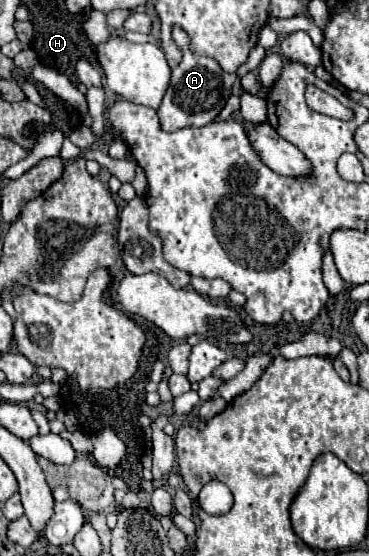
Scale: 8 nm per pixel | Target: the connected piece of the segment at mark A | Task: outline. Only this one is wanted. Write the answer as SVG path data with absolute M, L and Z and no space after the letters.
M178 26L172 27L172 37L176 45L182 50L182 62L172 70L172 78L170 78L170 88L158 108L158 116L160 116L160 124L166 132L176 132L180 128L186 126L206 126L210 122L216 120L216 116L222 112L222 108L226 106L226 100L232 94L232 86L236 84L236 80L240 78L240 72L228 74L220 68L220 64L208 56L196 56L186 48L186 40L190 39L186 32L182 32Z

